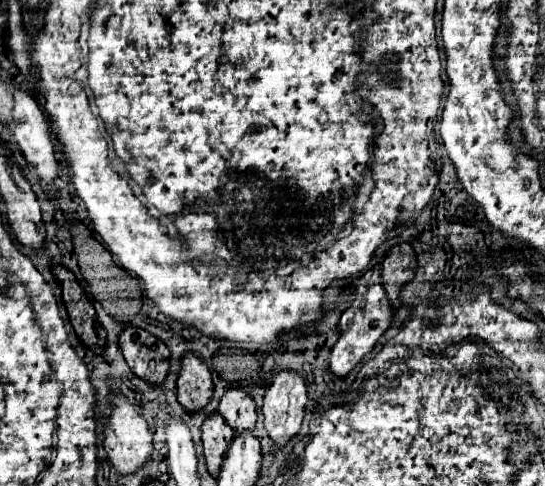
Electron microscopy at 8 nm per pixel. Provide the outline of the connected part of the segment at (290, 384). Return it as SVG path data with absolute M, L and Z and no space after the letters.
M281 371L267 385L263 399L265 429L275 447L285 447L299 431L305 415L307 387L297 373Z

